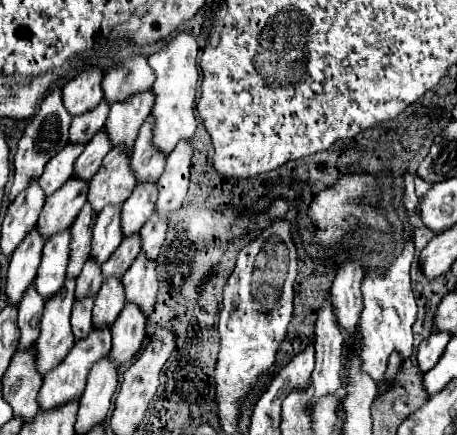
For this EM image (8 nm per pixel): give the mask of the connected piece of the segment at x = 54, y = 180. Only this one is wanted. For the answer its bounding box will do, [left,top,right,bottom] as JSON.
[38,144,84,196]

